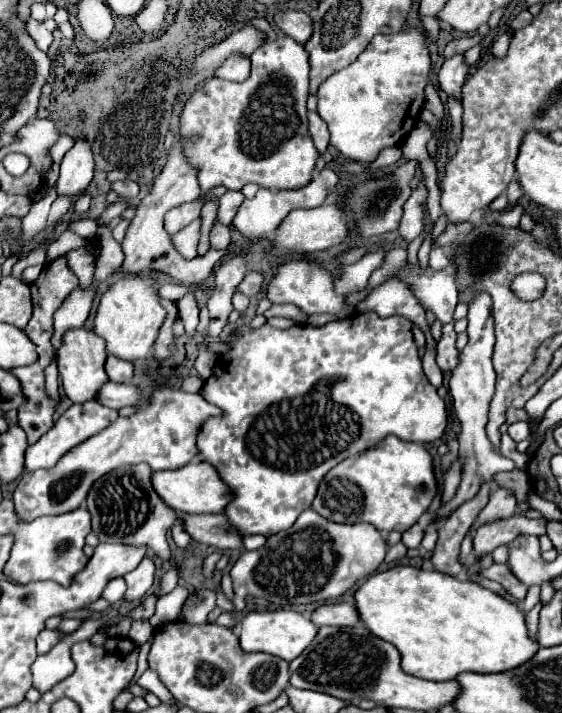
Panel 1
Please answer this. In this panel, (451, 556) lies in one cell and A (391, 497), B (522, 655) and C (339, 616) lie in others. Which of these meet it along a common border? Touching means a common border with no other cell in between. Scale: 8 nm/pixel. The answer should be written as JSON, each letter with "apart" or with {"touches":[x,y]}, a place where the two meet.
{"A":"apart","B":{"touches":[446,572]},"C":"apart"}

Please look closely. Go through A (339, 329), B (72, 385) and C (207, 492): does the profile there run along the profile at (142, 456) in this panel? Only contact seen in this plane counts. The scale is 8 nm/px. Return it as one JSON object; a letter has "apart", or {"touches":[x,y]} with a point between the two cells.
{"A":{"touches":[206,420]},"B":"apart","C":{"touches":[177,467]}}

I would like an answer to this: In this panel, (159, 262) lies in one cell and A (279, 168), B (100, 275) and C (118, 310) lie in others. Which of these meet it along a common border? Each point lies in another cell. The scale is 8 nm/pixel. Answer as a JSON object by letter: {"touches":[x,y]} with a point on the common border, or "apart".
{"A":{"touches":[198,186]},"B":{"touches":[123,255]},"C":{"touches":[140,273]}}

